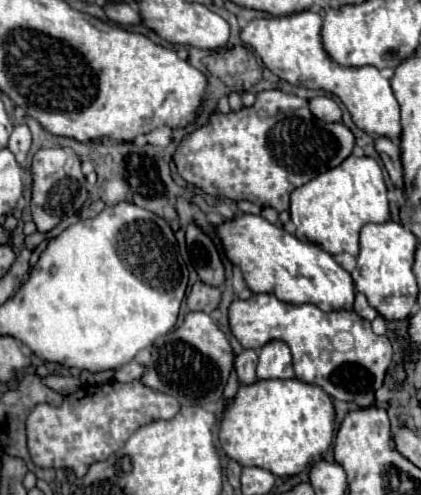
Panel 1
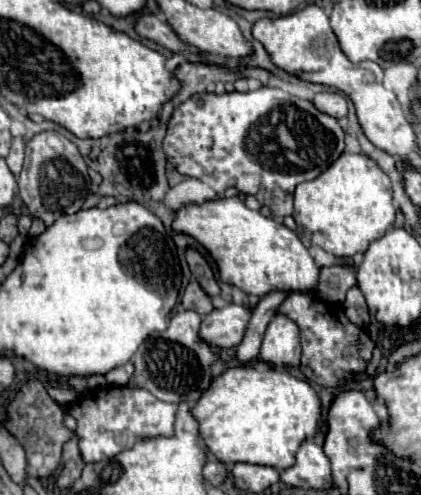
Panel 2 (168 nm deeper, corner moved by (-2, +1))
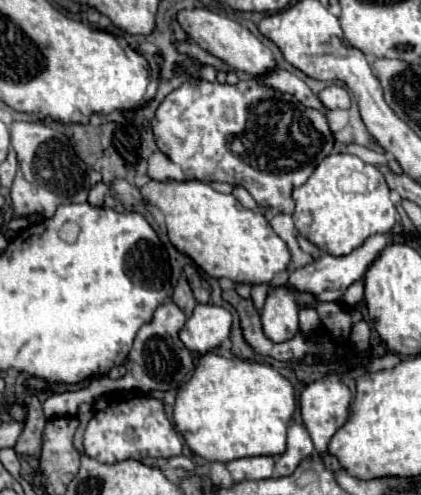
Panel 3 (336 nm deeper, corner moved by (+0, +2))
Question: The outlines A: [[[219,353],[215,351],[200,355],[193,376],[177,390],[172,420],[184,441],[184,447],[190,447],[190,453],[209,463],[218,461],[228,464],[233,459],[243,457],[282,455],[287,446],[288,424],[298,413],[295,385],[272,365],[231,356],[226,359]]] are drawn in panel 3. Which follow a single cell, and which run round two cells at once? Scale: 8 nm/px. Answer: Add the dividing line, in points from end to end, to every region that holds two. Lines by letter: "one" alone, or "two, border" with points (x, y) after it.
A: one

